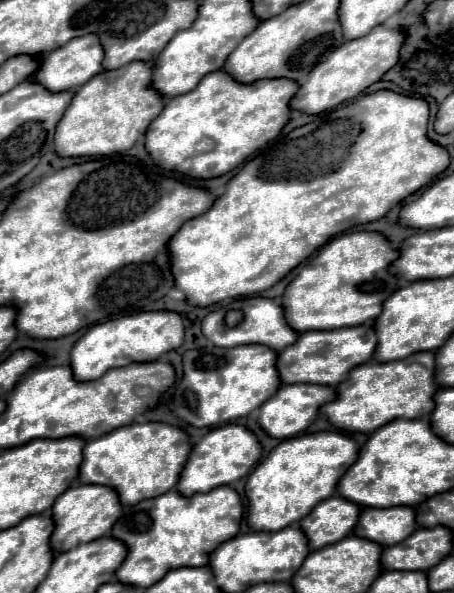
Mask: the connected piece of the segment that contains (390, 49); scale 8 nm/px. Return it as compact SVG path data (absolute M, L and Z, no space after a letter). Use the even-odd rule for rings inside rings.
M379 25L379 27L371 29L365 37L343 43L341 47L337 47L337 51L333 51L333 55L329 55L325 61L321 61L321 63L317 63L317 67L313 67L309 77L299 85L289 107L295 111L301 111L301 113L319 115L323 111L331 111L337 105L357 97L369 85L379 81L383 77L383 73L387 73L397 63L403 39L405 39L403 31L387 29L387 27Z

